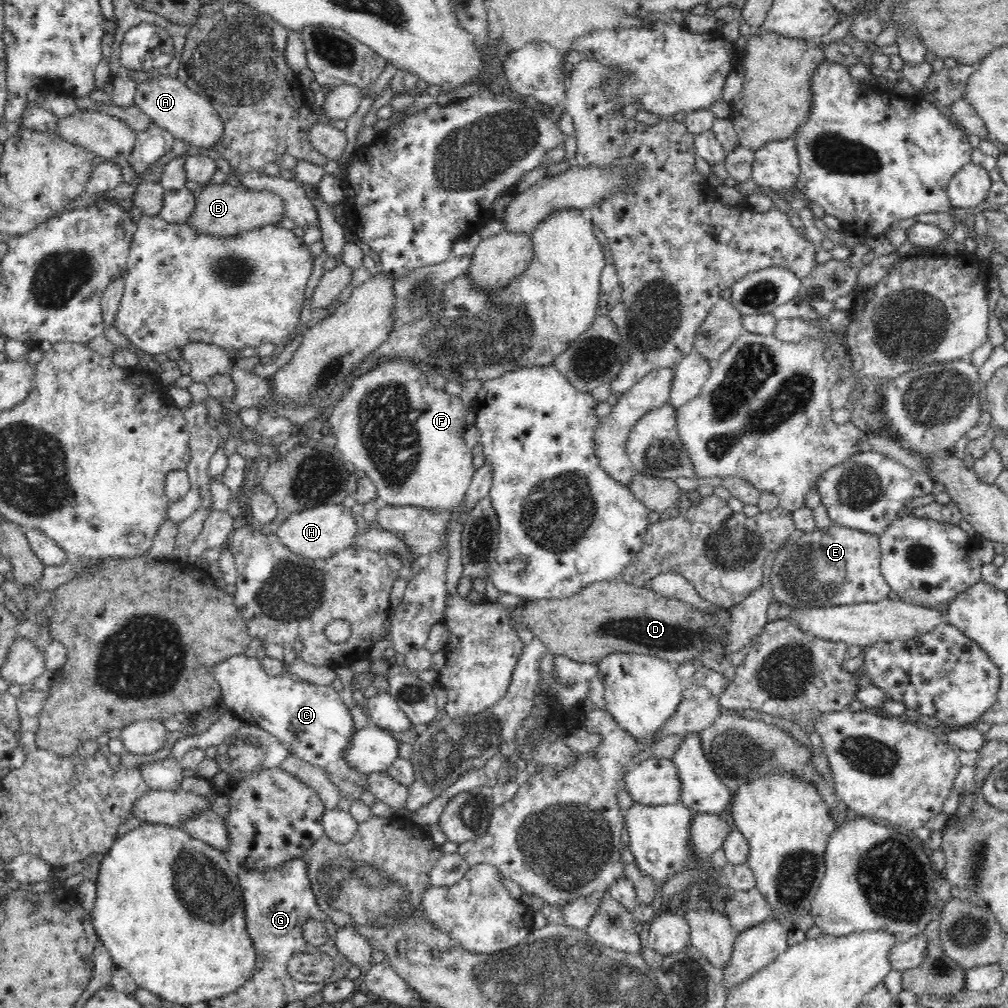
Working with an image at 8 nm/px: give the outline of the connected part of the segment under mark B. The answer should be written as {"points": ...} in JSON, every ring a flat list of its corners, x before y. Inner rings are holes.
{"points":[[222,184,206,185,197,193,198,206,188,224,199,232,230,236,248,232,266,225,276,225,286,218,286,201,277,192,252,190,244,186]]}

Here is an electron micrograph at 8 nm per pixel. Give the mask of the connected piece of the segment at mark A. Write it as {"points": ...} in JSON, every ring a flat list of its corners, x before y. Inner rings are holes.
{"points":[[162,78,156,82,144,82,137,86,135,93,135,105,139,107,146,115,148,115,157,126,160,126,169,134,174,136,174,139,180,139,191,146,202,147,204,149,211,149,215,144,224,142,224,123,220,119,220,115,212,104,204,99,204,96,199,96,186,87,184,82,178,78]]}

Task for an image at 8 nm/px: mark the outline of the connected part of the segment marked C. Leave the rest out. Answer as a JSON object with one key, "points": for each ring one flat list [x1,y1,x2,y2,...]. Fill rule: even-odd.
{"points":[[247,653,216,664,212,677,221,687,223,703,228,710,242,719,245,726,256,725,274,735,288,747,288,754,322,769,338,789,342,805,360,801,362,790,369,790,369,775,357,770,344,755,357,729,350,709,332,686,311,684,285,672,272,676,255,656,248,657]]}

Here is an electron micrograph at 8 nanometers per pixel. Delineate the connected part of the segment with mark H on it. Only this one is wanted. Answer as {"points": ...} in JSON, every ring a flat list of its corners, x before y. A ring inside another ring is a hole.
{"points":[[324,504,316,508,304,509,291,514,278,528,279,539,296,555,308,559,324,559,353,547,358,524,352,509,340,504]]}

